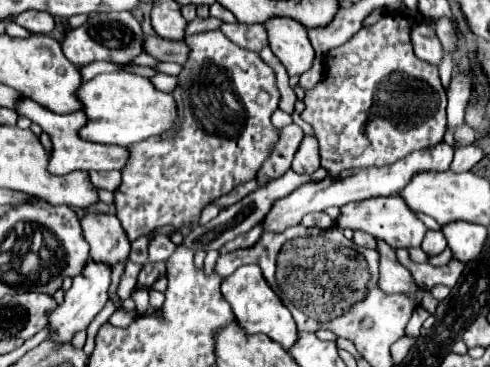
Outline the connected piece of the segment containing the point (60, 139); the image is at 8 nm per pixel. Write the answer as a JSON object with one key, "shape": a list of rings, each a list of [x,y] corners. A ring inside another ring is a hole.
{"shape":[[[26,98],[18,104],[16,108],[18,114],[22,116],[28,116],[32,122],[40,124],[44,132],[50,134],[52,138],[52,146],[54,146],[54,156],[50,160],[50,172],[54,174],[68,174],[68,172],[74,172],[74,170],[122,170],[128,162],[128,148],[122,148],[122,146],[106,146],[106,144],[94,144],[94,142],[88,142],[88,140],[82,140],[78,136],[78,130],[82,126],[86,126],[88,122],[88,116],[80,110],[80,112],[72,112],[72,114],[56,114],[56,112],[50,112],[48,108],[44,106],[38,106],[34,100]]]}

